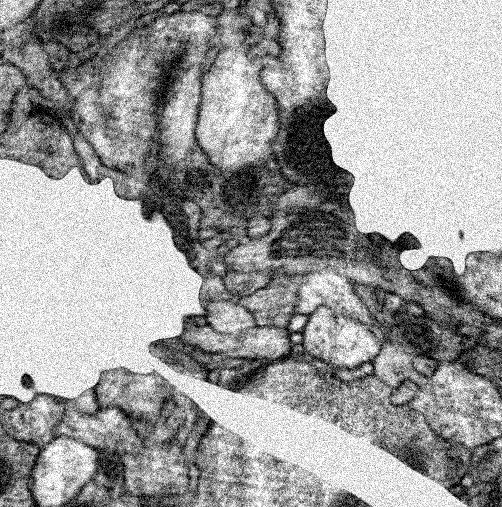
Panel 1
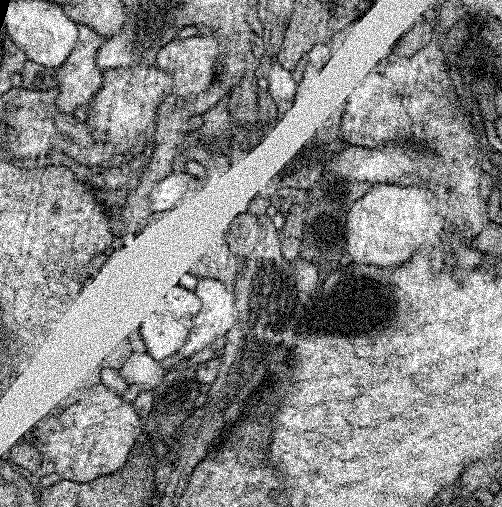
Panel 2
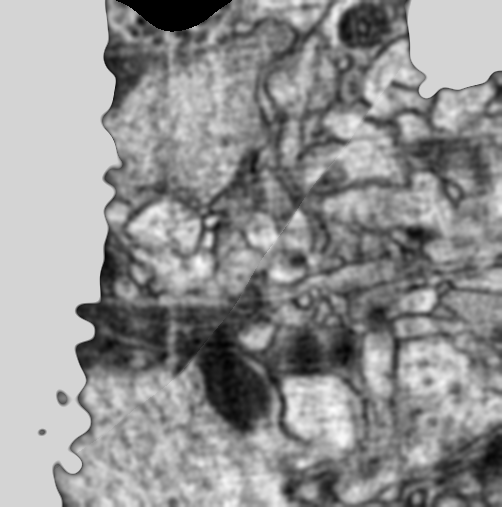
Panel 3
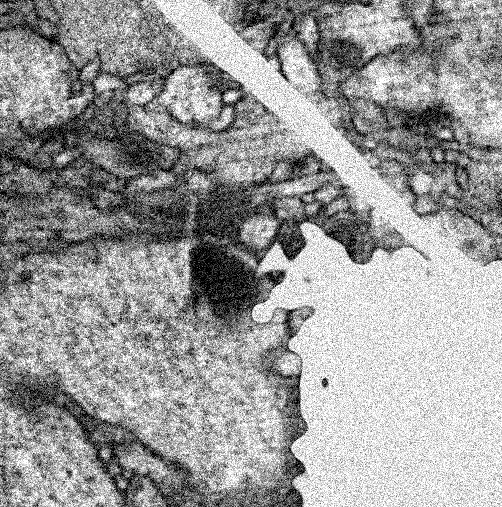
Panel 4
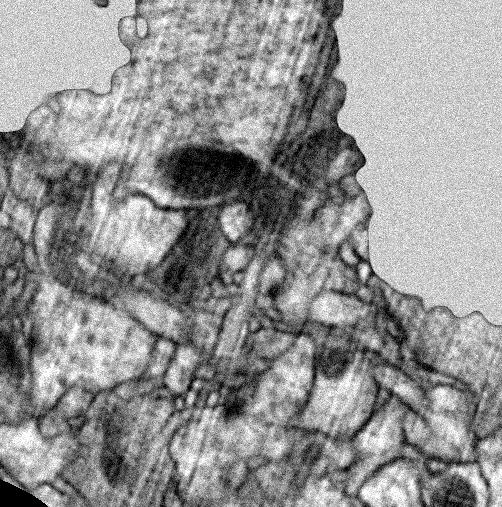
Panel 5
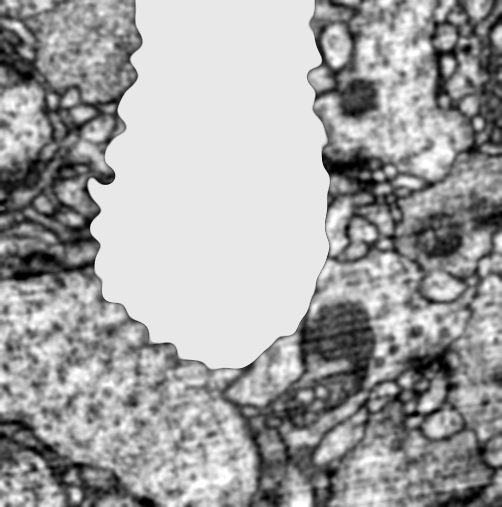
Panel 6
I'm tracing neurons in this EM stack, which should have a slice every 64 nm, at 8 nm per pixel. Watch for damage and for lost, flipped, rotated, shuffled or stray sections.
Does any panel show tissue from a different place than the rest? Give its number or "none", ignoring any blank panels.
none

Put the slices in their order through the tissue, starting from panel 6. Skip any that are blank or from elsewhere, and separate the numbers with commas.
6, 4, 5, 3, 2, 1

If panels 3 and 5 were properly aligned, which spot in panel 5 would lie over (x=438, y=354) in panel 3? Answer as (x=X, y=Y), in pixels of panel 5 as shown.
(x=124, y=365)

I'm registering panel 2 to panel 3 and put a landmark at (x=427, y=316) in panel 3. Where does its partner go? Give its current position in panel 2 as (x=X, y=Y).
(x=299, y=86)

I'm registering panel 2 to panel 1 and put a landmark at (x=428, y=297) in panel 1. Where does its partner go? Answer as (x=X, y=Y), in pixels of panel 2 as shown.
(x=212, y=413)

